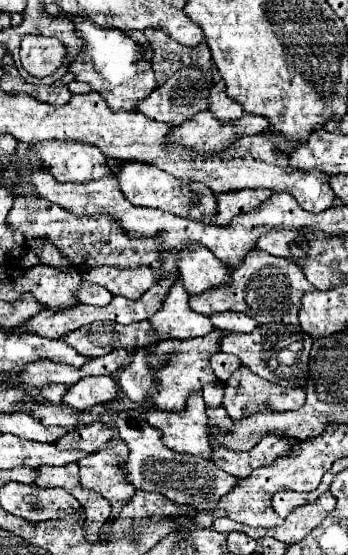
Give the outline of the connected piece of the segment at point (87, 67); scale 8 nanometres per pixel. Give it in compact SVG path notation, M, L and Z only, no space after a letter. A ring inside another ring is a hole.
M75 17L73 23L77 35L83 39L83 47L67 71L71 71L73 75L85 73L83 79L77 81L89 83L97 93L103 95L103 99L113 111L135 111L137 101L145 99L157 87L151 63L143 57L145 49L123 31L101 29L91 19Z

